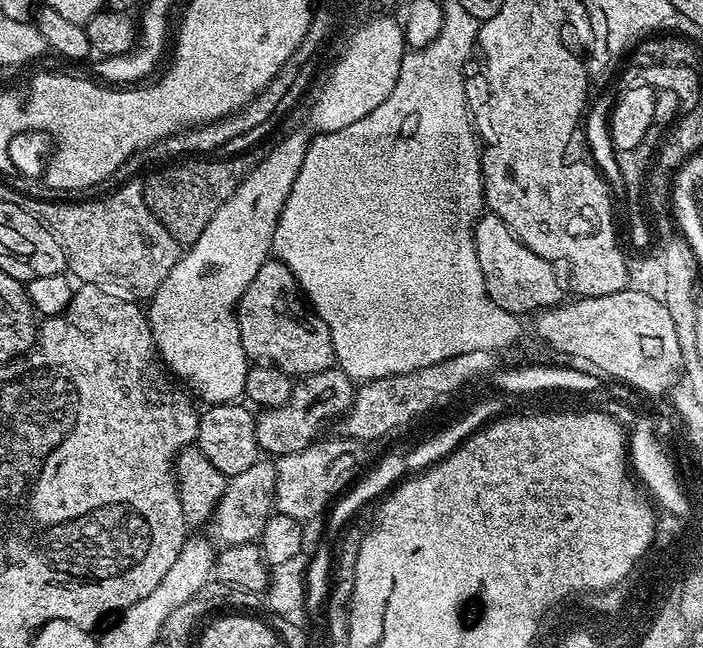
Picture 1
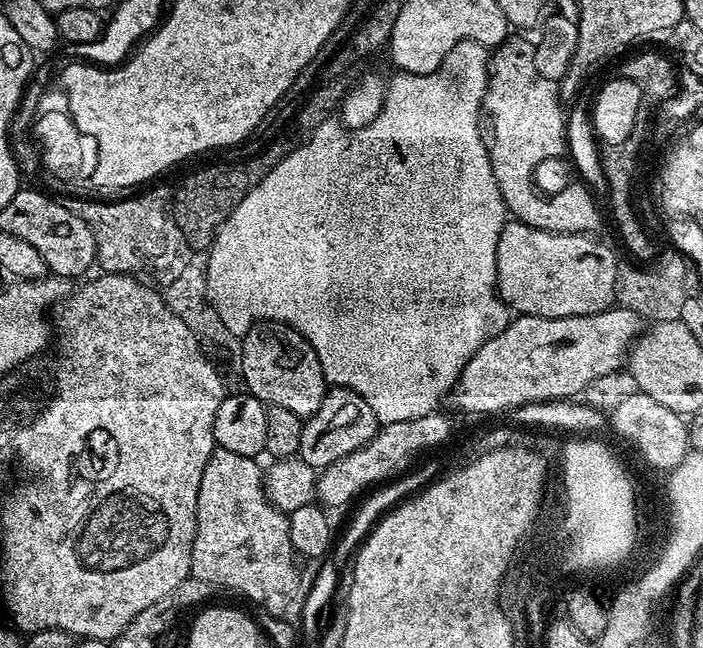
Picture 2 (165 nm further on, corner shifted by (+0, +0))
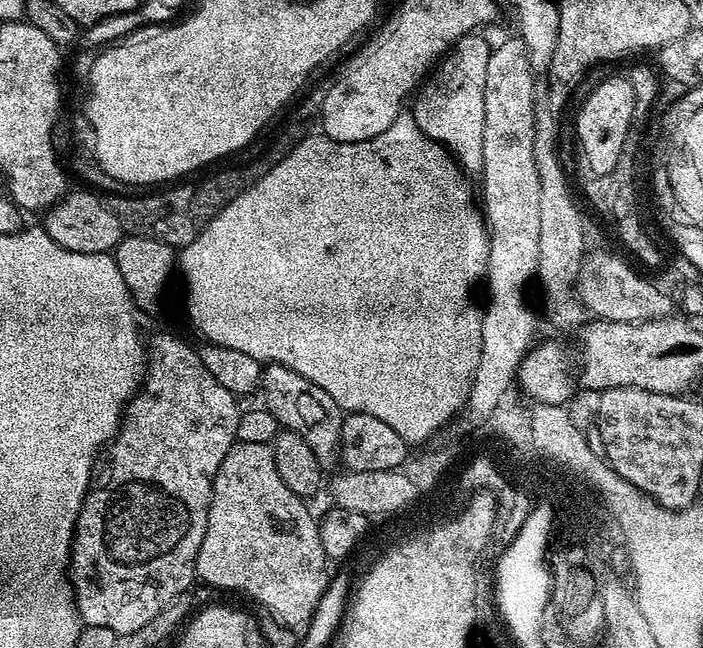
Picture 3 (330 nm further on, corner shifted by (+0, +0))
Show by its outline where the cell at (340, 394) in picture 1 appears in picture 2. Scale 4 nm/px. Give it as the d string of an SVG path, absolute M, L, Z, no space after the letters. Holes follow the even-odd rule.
M329 387L322 398L322 406L314 410L314 414L304 420L301 434L299 459L317 470L338 462L346 454L354 454L354 450L364 448L366 442L375 438L378 431L374 410L354 390L349 388Z

